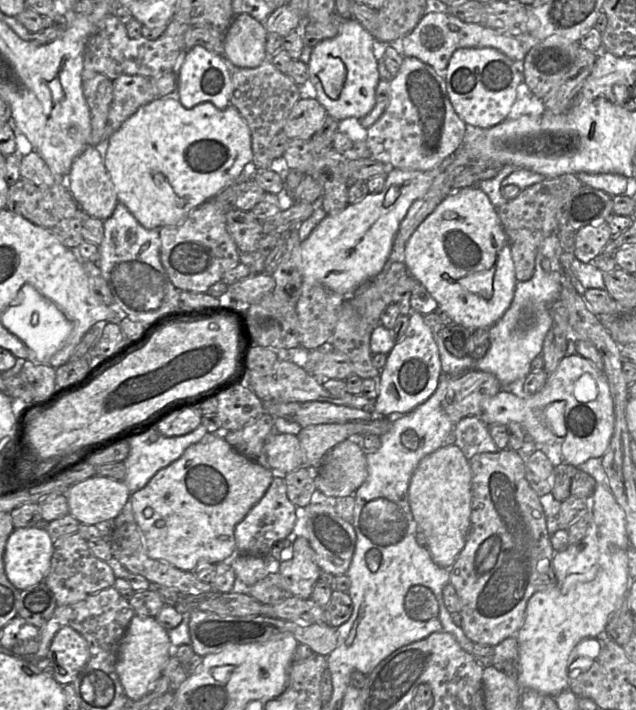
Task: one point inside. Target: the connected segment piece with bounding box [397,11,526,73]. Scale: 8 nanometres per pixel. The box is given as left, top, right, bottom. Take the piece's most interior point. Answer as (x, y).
(438, 35)

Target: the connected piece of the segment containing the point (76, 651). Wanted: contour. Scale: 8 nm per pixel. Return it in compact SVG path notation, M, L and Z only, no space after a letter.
M71 627L61 628L54 636L47 659L60 685L72 684L90 657L85 638Z

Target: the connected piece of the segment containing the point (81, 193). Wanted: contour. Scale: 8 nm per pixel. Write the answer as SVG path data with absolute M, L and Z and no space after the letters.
M88 146L76 157L66 177L66 186L89 216L104 221L113 214L117 193L96 147Z

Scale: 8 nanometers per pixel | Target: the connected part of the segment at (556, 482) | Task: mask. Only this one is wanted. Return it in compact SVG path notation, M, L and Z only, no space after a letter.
M561 463L554 466L551 497L561 502L568 497L591 498L597 481L578 467Z

